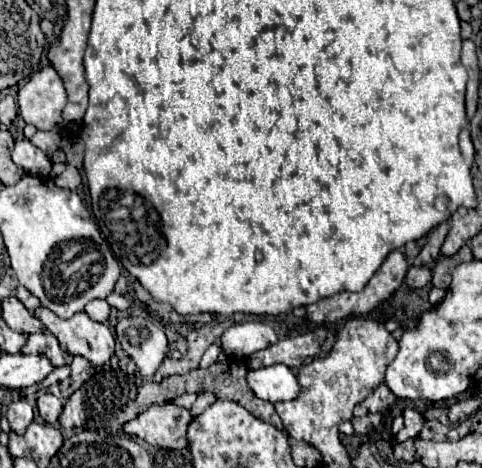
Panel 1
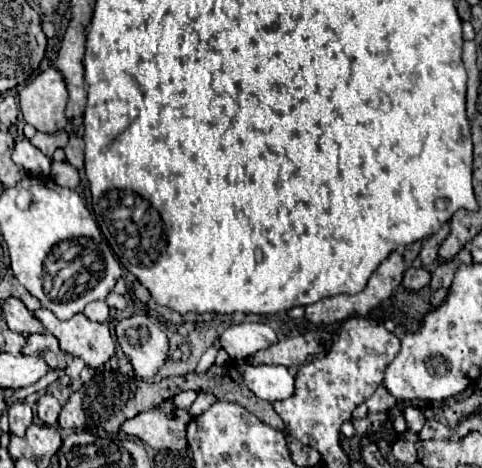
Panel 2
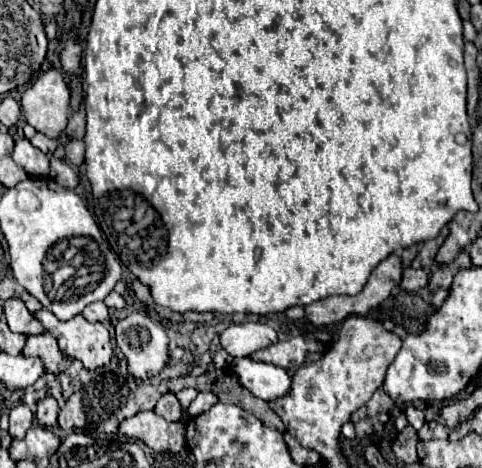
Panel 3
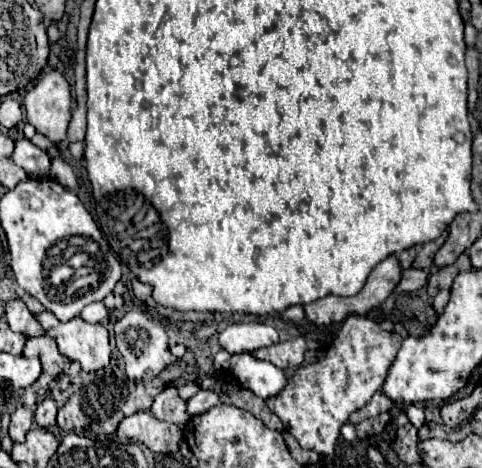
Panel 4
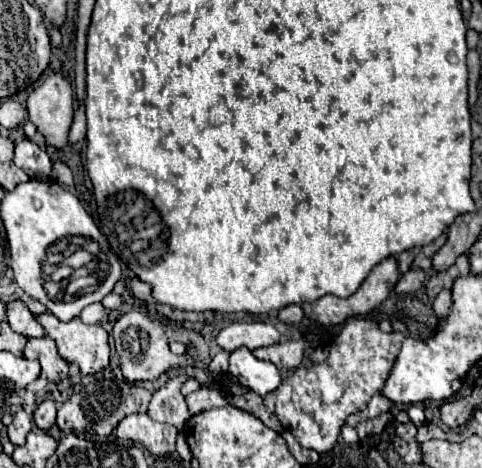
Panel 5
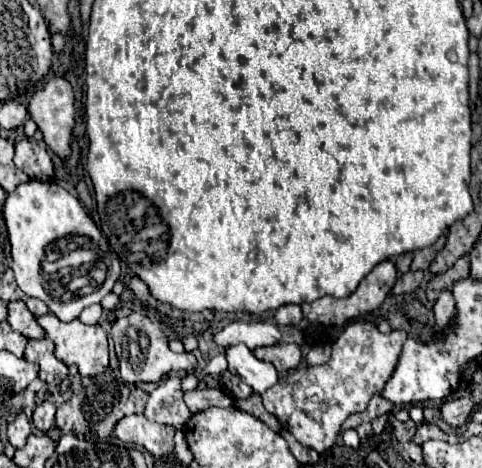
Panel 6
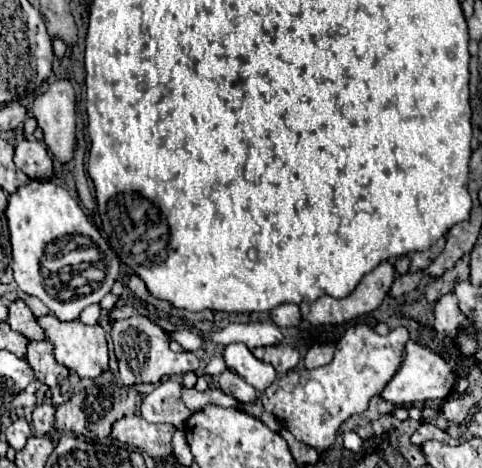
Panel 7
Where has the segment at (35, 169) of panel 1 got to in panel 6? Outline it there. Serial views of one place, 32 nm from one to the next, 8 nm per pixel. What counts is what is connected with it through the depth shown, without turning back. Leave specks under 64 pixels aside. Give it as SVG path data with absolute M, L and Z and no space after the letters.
M24 138L16 144L14 164L24 170L32 180L50 180L52 178L52 160L44 144L38 144L30 138Z

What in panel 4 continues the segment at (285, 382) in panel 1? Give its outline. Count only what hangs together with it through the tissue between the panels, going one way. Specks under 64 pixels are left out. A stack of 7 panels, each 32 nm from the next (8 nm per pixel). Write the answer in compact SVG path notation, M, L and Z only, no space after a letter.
M252 354L232 356L230 370L244 388L252 390L256 396L264 400L278 396L288 384L284 370L276 368L274 364L256 360Z

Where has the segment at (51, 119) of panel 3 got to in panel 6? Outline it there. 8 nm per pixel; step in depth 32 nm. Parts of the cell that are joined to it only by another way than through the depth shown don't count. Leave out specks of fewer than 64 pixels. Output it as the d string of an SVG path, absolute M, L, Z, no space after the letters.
M48 76L42 88L38 88L30 102L28 102L28 112L30 118L38 124L38 130L44 134L44 142L62 158L70 154L70 144L72 144L72 128L76 120L76 110L74 110L74 90L68 80L62 76Z

